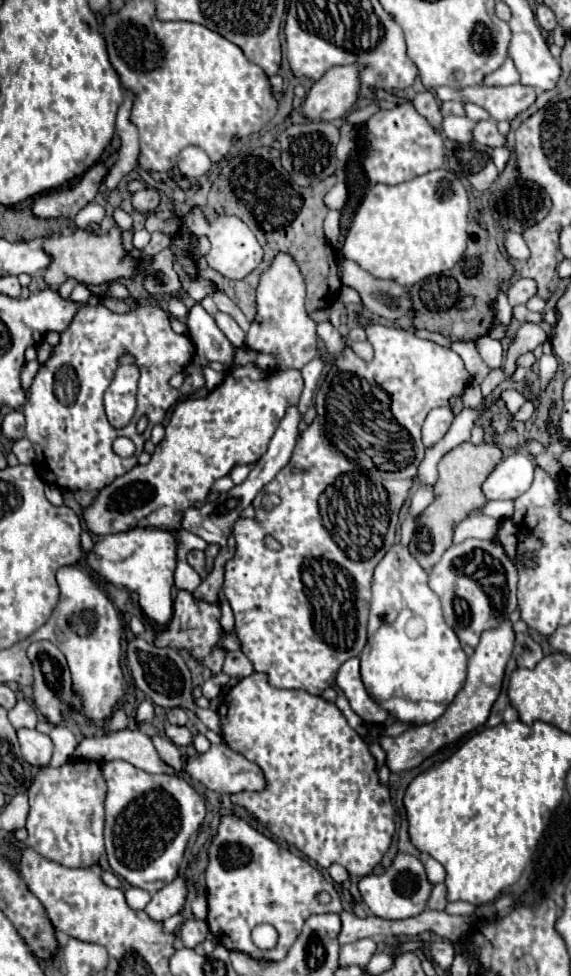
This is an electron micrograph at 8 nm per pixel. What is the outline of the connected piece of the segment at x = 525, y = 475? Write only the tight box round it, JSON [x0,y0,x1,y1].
[482,453,534,499]

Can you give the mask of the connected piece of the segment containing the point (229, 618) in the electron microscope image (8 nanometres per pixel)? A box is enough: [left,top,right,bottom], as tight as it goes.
[220,598,234,633]

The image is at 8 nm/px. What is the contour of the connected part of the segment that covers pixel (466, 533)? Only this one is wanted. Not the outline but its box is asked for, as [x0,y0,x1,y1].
[454,515,498,543]

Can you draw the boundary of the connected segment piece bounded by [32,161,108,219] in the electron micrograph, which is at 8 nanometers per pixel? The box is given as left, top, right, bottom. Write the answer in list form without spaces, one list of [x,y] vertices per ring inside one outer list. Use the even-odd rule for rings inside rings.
[[[98,161],[72,187],[36,197],[34,205],[32,205],[34,215],[46,217],[46,219],[48,217],[74,219],[76,213],[94,199],[106,173],[108,173],[108,167],[104,165],[104,161]]]

